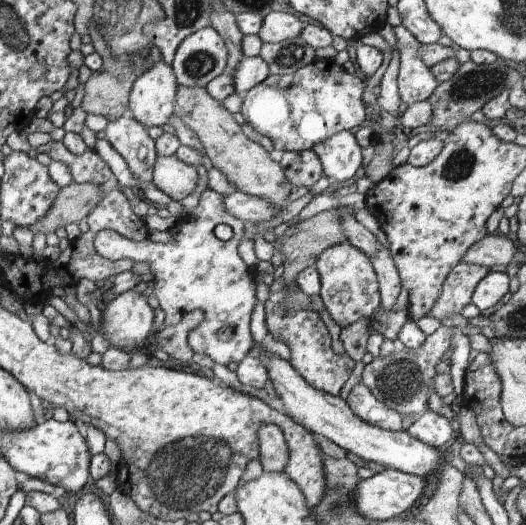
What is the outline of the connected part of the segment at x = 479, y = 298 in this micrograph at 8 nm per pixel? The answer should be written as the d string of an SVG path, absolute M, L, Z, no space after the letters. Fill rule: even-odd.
M489 272L475 287L472 303L480 310L495 306L509 292L509 278L506 272Z

